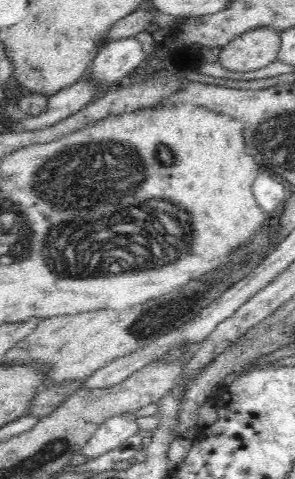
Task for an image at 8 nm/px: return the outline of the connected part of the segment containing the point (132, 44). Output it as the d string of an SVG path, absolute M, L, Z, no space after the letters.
M135 37L110 41L100 48L89 70L88 79L98 86L124 83L127 76L145 59L142 43Z

